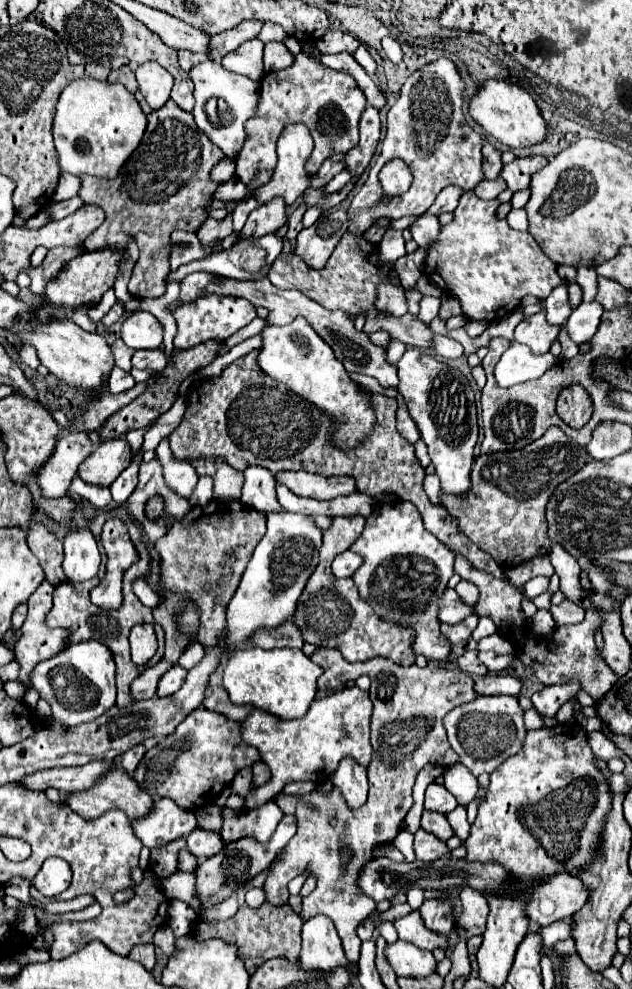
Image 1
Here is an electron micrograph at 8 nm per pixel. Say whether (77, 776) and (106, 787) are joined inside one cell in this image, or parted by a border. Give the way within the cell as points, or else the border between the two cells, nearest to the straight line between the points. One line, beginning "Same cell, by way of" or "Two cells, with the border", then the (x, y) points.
Two cells, with the border (63, 796), (68, 793), (73, 793), (74, 791), (89, 789), (91, 786), (94, 786), (113, 767), (114, 761)

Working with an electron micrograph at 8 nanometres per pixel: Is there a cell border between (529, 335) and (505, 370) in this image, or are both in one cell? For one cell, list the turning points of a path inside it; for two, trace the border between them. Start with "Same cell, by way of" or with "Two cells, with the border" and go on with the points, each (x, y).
Two cells, with the border (514, 340), (516, 340), (519, 344), (527, 345), (527, 348), (529, 348), (529, 352), (534, 353), (534, 355), (540, 356), (550, 352)

